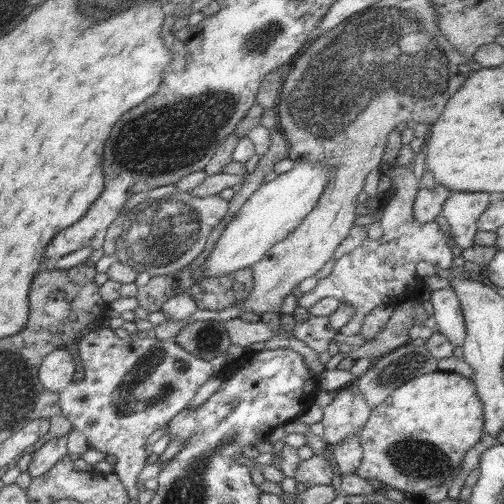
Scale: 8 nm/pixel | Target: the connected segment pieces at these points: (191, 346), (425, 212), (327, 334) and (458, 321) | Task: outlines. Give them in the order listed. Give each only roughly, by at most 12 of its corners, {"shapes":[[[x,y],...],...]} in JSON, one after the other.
{"shapes":[[[221,320],[185,324],[173,340],[209,361],[231,343]],[[437,184],[419,189],[412,205],[413,220],[433,222],[448,194]],[[311,316],[295,323],[291,334],[325,358],[339,333],[328,318]],[[450,287],[430,293],[436,332],[453,347],[465,341],[465,324]]]}

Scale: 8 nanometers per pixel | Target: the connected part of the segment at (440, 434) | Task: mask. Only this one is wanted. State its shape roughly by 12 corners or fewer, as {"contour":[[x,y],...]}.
{"contour":[[438,370],[371,408],[355,474],[418,499],[481,438],[469,378]]}

